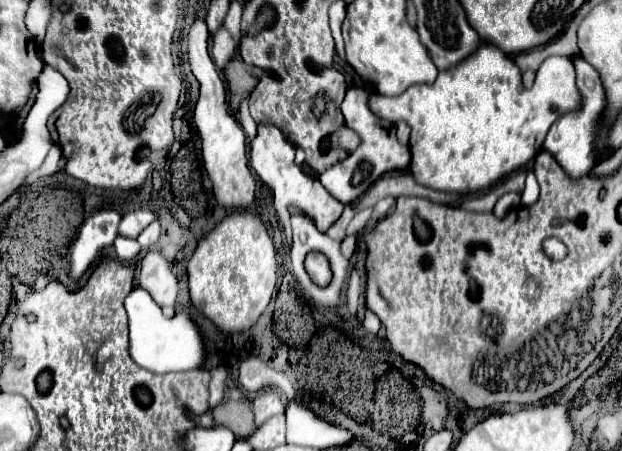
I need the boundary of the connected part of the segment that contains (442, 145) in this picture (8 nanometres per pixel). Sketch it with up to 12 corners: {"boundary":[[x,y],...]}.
{"boundary":[[502,50],[400,96],[410,174],[472,194],[530,162],[580,106],[574,64],[542,62],[530,90]]}

